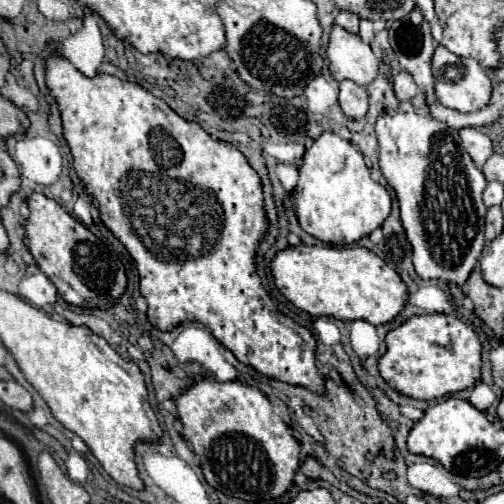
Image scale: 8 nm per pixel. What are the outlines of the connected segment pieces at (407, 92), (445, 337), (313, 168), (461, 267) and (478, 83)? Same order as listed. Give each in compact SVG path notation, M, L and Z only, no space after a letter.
M402 70L394 76L394 94L398 100L406 100L406 98L412 98L418 94L418 86L408 72Z
M420 314L388 332L386 354L378 362L378 370L394 390L410 398L444 398L480 382L482 344L478 334L456 316Z
M326 130L306 150L300 166L300 180L292 190L300 226L330 246L348 246L380 228L392 208L392 194L374 182L364 164L362 152L342 136Z
M402 110L382 114L376 120L376 136L380 146L380 170L386 182L396 190L402 224L414 252L412 260L416 274L424 280L442 278L462 286L468 280L470 272L478 266L478 256L486 244L484 238L486 208L482 202L482 192L486 188L484 174L474 166L468 154L460 152L458 142L454 138L454 130L428 114L402 112Z
M438 46L432 58L432 72L436 82L436 98L442 106L458 110L458 112L478 112L488 106L490 94L492 94L492 82L488 78L488 72L472 58L460 58L454 56L450 50Z

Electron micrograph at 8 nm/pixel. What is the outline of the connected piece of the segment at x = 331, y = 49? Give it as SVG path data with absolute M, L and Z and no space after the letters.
M342 26L332 28L326 56L330 60L330 72L338 82L348 78L360 86L368 86L378 76L380 60L372 48L358 34L346 32Z

